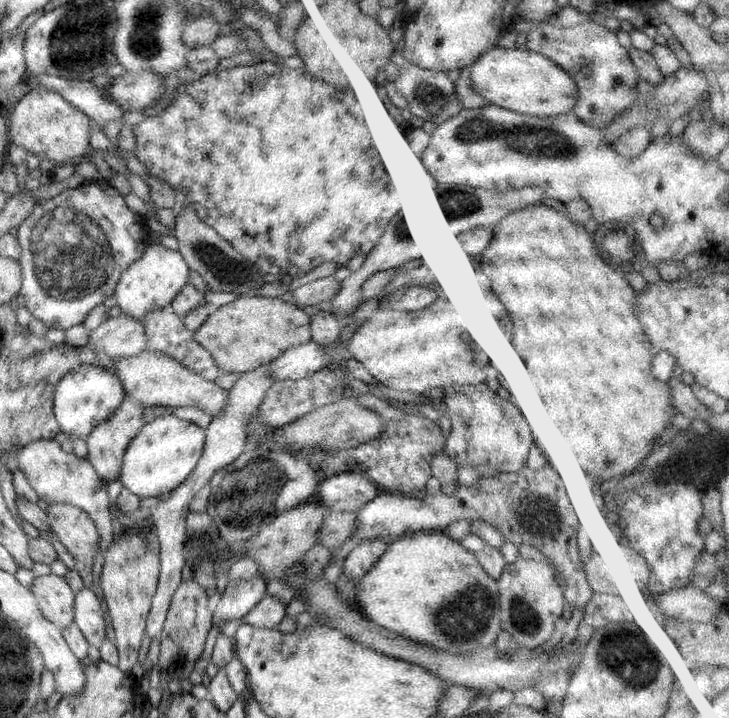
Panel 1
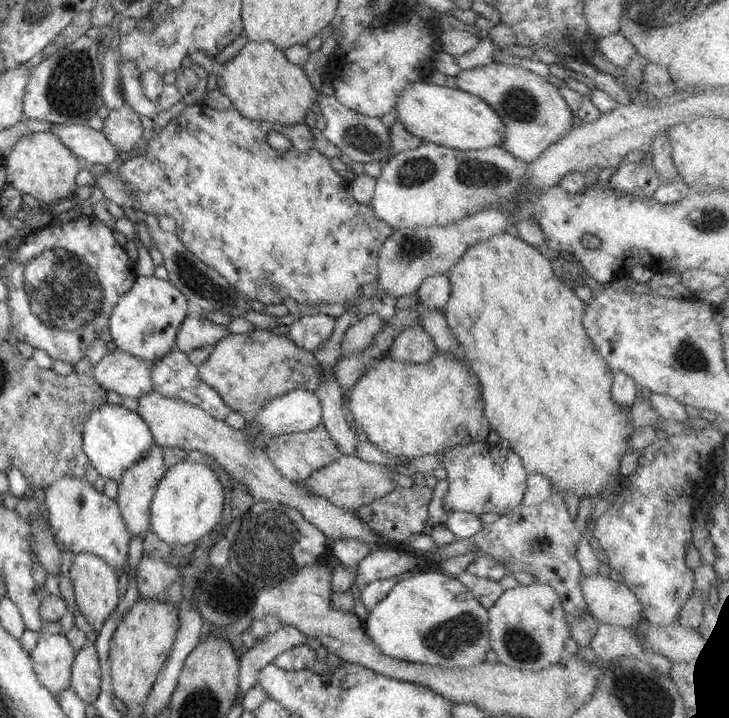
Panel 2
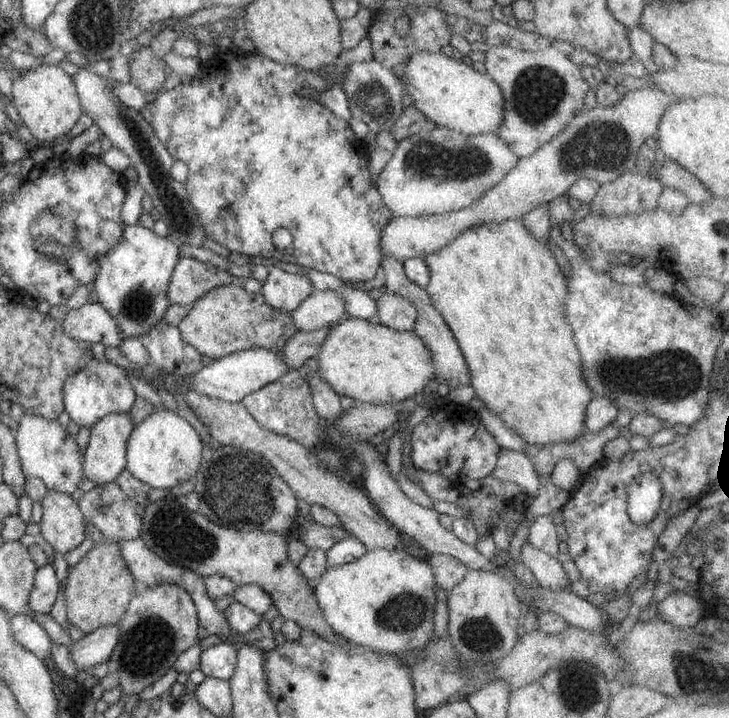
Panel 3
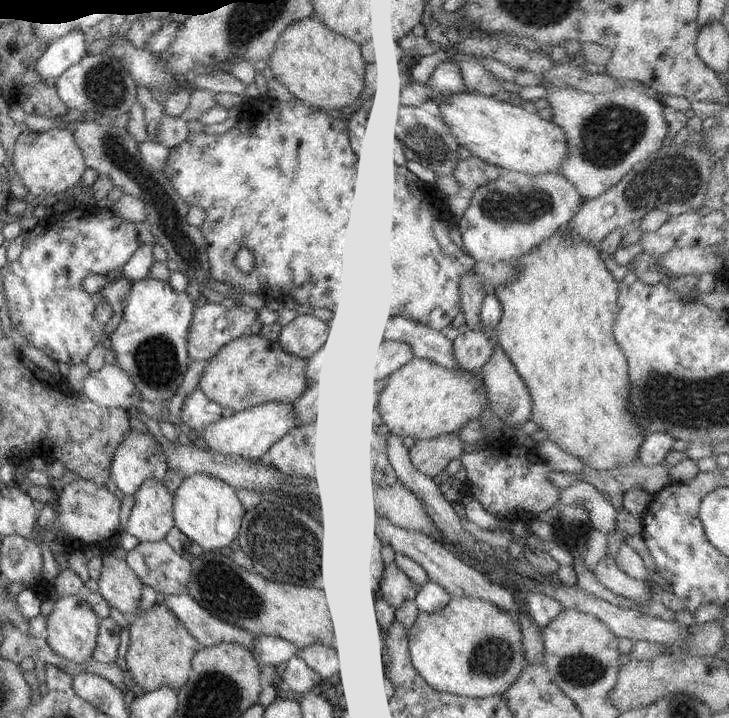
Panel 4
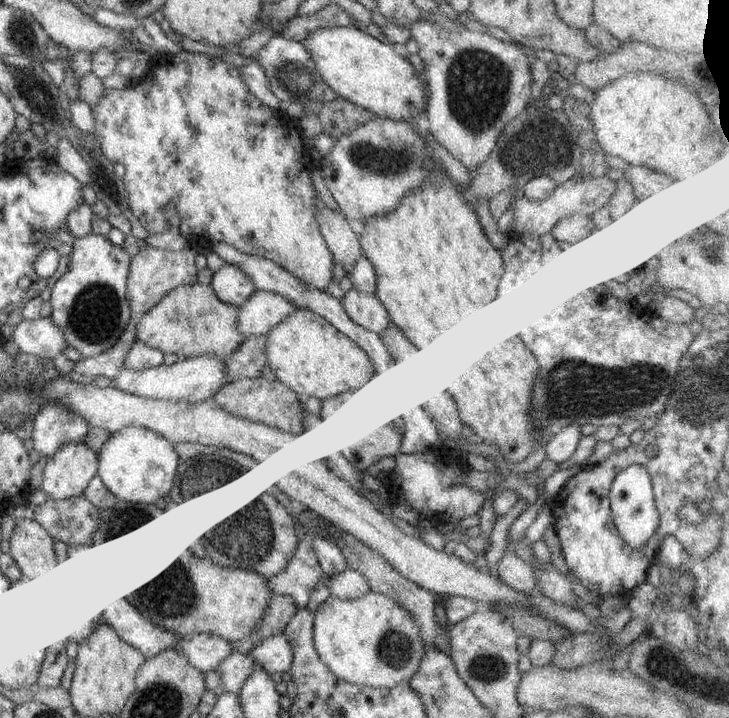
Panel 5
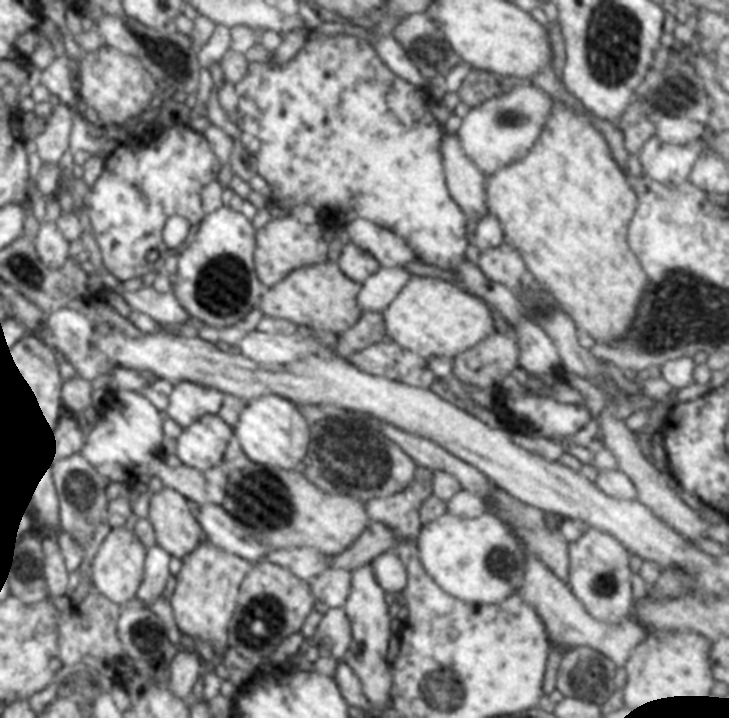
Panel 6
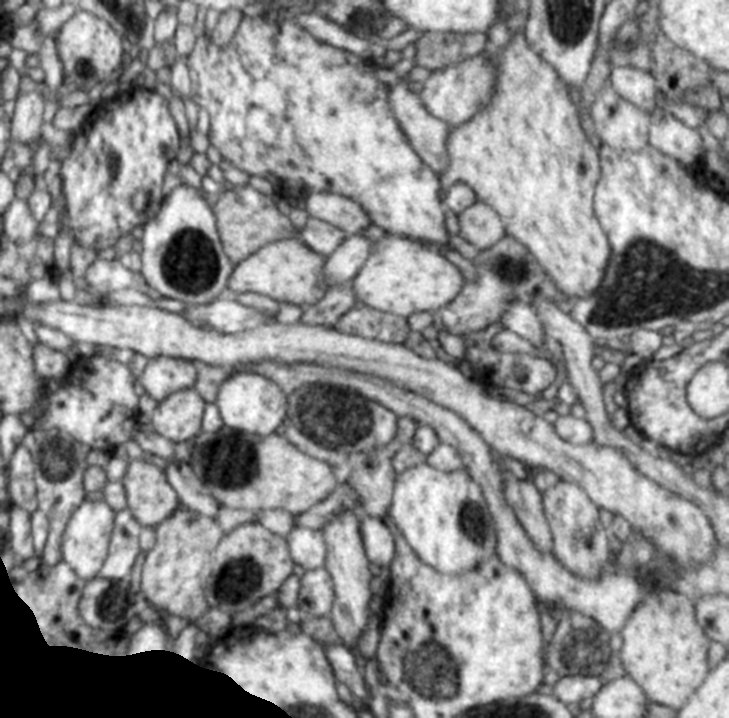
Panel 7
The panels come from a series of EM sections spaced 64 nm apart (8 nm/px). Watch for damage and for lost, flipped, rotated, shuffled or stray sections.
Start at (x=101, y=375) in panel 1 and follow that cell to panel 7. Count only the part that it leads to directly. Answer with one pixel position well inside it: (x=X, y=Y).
(x=163, y=376)

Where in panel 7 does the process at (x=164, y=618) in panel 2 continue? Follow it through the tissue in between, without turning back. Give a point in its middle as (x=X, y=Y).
(x=175, y=569)

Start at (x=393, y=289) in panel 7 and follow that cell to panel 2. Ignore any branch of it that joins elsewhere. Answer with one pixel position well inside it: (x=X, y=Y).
(x=407, y=413)

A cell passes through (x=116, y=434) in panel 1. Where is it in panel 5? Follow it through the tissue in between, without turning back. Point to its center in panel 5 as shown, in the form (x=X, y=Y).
(x=68, y=472)

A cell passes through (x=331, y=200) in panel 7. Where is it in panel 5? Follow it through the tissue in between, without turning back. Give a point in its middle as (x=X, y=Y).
(x=420, y=434)

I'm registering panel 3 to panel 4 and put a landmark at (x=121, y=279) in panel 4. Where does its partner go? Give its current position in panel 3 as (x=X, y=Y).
(x=113, y=225)

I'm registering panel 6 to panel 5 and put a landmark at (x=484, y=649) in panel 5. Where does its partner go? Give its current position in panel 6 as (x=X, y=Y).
(x=595, y=568)

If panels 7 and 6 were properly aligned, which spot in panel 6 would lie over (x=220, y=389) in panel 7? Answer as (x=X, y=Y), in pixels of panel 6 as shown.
(x=246, y=420)

